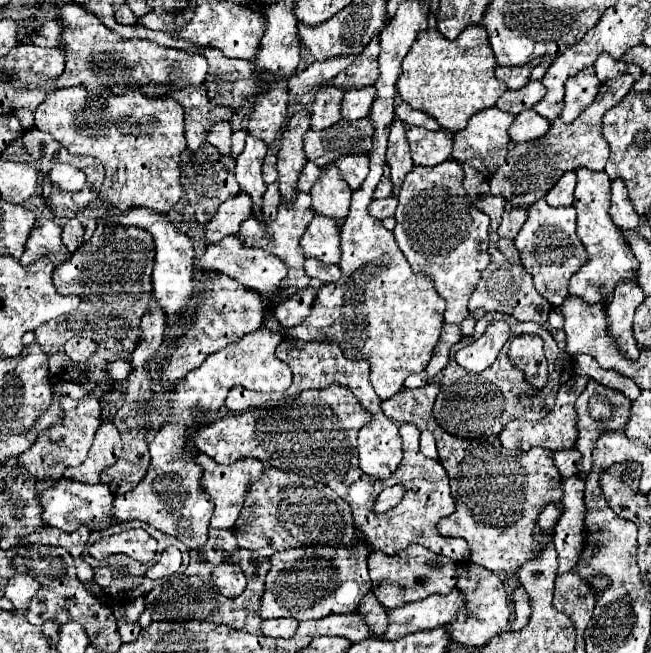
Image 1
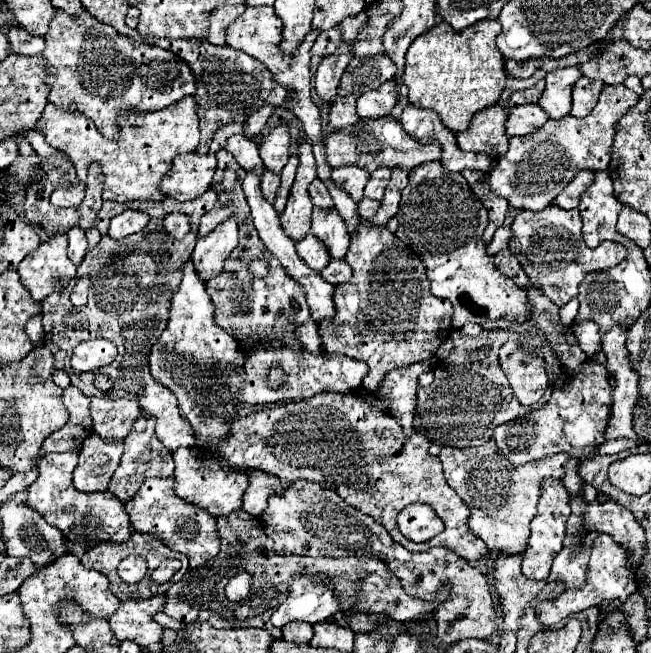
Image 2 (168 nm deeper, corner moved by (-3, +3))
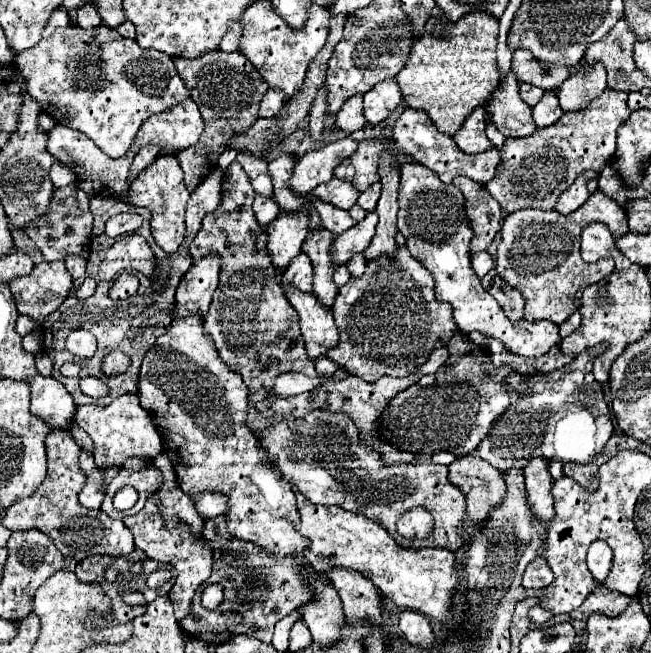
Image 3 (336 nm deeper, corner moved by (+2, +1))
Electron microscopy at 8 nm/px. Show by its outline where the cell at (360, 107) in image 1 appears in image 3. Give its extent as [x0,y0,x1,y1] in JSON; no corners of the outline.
[363,79,401,123]

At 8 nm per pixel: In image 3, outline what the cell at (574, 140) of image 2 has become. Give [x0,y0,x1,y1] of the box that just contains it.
[485,89,631,213]

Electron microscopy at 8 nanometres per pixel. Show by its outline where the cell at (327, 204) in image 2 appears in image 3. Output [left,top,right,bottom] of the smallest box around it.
[313,199,355,235]

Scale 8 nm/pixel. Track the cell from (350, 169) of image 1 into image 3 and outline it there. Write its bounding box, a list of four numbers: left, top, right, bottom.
[311,177,359,209]

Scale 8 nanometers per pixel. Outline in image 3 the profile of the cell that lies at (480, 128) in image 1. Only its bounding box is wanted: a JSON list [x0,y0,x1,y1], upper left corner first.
[455,107,493,155]

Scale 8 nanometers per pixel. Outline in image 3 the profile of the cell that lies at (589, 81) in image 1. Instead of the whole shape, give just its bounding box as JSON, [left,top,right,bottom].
[559,63,607,111]

